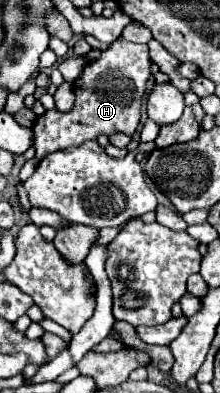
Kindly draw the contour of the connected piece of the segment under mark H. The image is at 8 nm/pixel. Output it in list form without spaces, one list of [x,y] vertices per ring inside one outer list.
[[[123,37],[113,41],[103,55],[89,63],[81,77],[73,83],[75,91],[75,107],[67,113],[61,115],[57,109],[47,111],[43,117],[39,117],[33,125],[33,147],[37,151],[37,159],[47,157],[53,151],[75,147],[83,141],[97,139],[101,133],[103,135],[113,135],[113,133],[125,133],[133,135],[139,117],[141,117],[141,99],[145,95],[145,83],[151,77],[151,59],[149,59],[149,47],[147,45],[137,45],[129,43]]]

